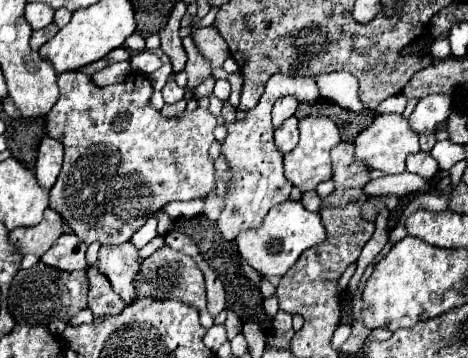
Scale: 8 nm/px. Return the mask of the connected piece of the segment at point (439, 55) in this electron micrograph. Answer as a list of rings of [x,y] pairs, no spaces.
[[[436,40],[430,48],[432,52],[432,58],[434,60],[446,60],[450,56],[450,46],[448,46],[448,40]]]

